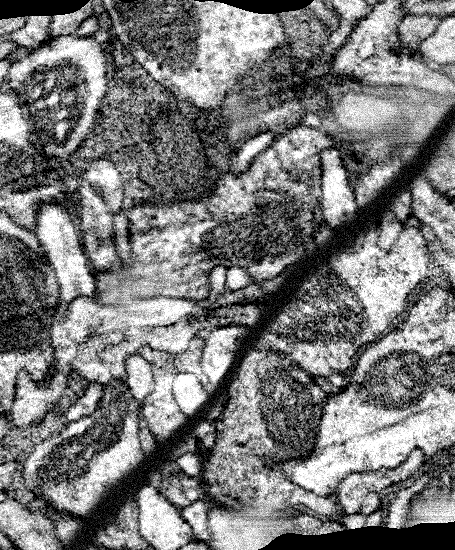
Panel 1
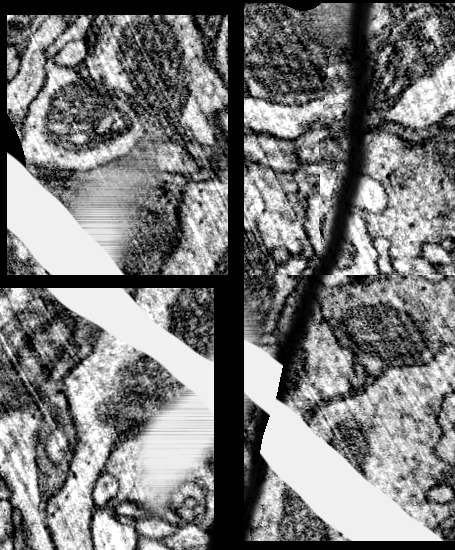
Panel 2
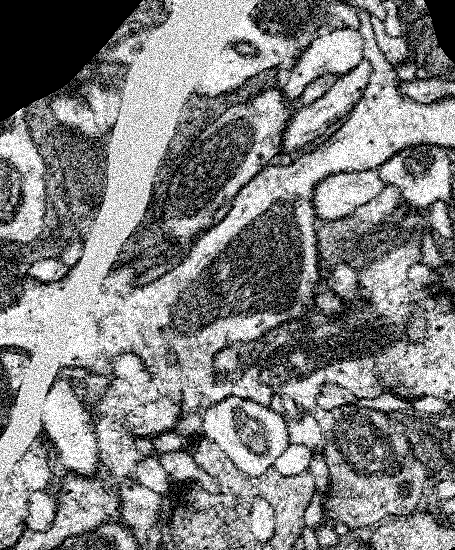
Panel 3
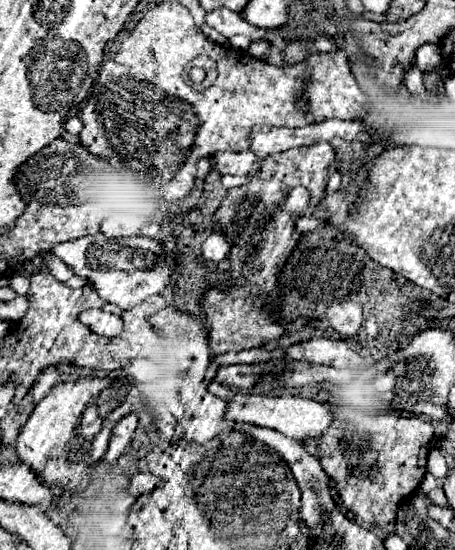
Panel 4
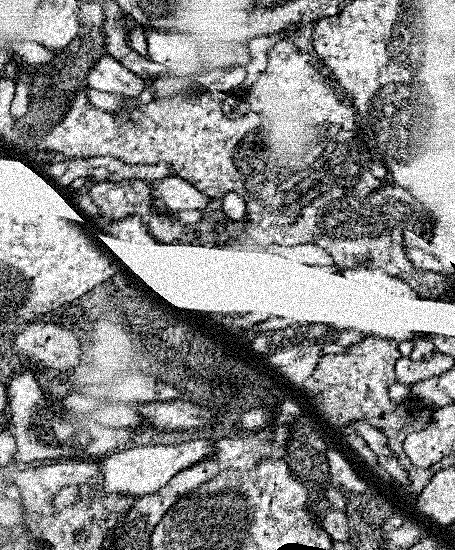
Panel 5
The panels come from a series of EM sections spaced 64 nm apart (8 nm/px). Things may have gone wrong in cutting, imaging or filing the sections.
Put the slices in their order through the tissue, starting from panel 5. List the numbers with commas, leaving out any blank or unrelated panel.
5, 4, 1, 2, 3

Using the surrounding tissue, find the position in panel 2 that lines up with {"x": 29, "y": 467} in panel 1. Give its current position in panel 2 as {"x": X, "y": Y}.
{"x": 423, "y": 15}

